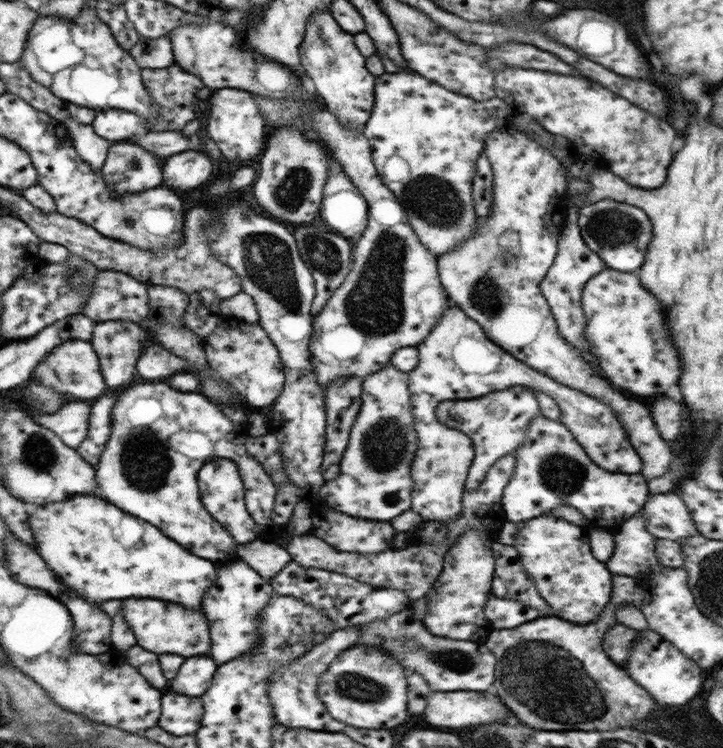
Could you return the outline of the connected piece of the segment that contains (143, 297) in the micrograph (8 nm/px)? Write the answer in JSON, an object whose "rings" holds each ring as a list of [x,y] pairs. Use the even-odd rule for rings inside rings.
{"rings":[[[108,270],[94,272],[100,272],[98,276],[93,278],[96,280],[96,292],[92,292],[92,296],[86,298],[86,304],[80,313],[90,317],[96,323],[118,319],[136,322],[146,321],[148,310],[150,310],[146,285],[123,272]]]}

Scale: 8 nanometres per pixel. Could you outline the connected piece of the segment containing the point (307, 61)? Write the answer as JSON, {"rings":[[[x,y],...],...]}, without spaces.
{"rings":[[[330,10],[318,11],[306,24],[306,33],[298,54],[304,72],[313,82],[314,90],[340,119],[340,123],[350,129],[364,128],[374,108],[376,77],[368,72],[365,56],[358,51],[354,35],[342,30]]]}

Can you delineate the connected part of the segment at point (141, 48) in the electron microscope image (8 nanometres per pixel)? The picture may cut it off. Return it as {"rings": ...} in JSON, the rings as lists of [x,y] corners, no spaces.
{"rings":[[[170,34],[160,38],[140,36],[140,40],[128,51],[142,69],[162,69],[176,64]]]}

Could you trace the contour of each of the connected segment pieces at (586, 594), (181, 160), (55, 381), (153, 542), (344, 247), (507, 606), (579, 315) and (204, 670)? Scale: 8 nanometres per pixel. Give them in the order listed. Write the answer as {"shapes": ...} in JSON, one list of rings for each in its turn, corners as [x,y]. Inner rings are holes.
{"shapes":[[[[544,514],[524,521],[512,544],[518,550],[518,559],[528,577],[552,608],[553,615],[575,625],[594,622],[612,600],[613,574],[604,560],[592,554],[589,540],[587,529]]],[[[186,150],[162,159],[164,182],[178,190],[192,190],[204,184],[214,173],[210,156],[200,150]]],[[[66,340],[66,344],[58,344],[41,364],[37,365],[32,377],[38,377],[42,385],[52,387],[68,398],[80,398],[85,401],[86,398],[96,398],[106,390],[104,375],[100,371],[100,360],[96,355],[91,342],[82,342],[82,340]]],[[[100,493],[92,494],[92,496],[78,494],[77,496],[72,497],[73,498],[70,501],[65,501],[64,503],[51,503],[46,506],[35,506],[34,511],[30,514],[30,518],[28,518],[28,521],[30,521],[30,529],[32,529],[32,535],[34,535],[34,539],[36,539],[36,550],[41,553],[42,559],[46,560],[46,564],[58,573],[58,577],[60,577],[62,583],[66,584],[66,589],[70,587],[70,589],[76,591],[76,595],[88,599],[88,602],[98,604],[114,599],[140,598],[165,600],[184,605],[184,607],[188,609],[202,610],[202,599],[205,598],[206,591],[210,590],[210,587],[214,586],[214,583],[217,582],[218,572],[216,572],[216,568],[218,568],[218,564],[194,556],[194,553],[188,552],[189,549],[184,550],[184,546],[178,544],[178,541],[173,540],[172,537],[167,537],[161,529],[156,527],[156,525],[132,516],[130,513],[124,512],[122,509],[118,508],[116,505],[109,504]]],[[[298,225],[294,230],[294,239],[296,240],[299,256],[301,260],[306,263],[306,266],[312,273],[313,280],[315,281],[315,296],[312,300],[311,311],[316,316],[322,312],[322,308],[326,306],[328,298],[344,283],[350,269],[352,268],[352,246],[346,238],[330,234],[324,226]],[[336,244],[336,248],[334,248]]],[[[490,596],[484,607],[486,619],[494,629],[512,629],[521,624],[540,618],[538,609],[516,599]]],[[[568,172],[567,196],[569,199],[569,206],[567,207],[568,211],[564,226],[558,236],[558,253],[553,263],[550,265],[548,272],[544,275],[544,279],[539,285],[539,290],[547,300],[553,317],[557,322],[558,334],[560,334],[566,342],[570,342],[574,348],[577,348],[577,350],[581,352],[582,359],[590,364],[590,368],[592,368],[598,376],[606,379],[606,375],[604,375],[600,363],[597,362],[597,357],[593,356],[590,343],[586,341],[586,335],[584,335],[586,315],[584,315],[584,309],[582,309],[582,292],[584,291],[585,285],[593,276],[606,268],[605,263],[598,257],[598,254],[586,246],[586,242],[582,239],[578,224],[578,210],[585,205],[582,203],[582,198],[590,192],[590,188],[591,184],[589,181],[578,179],[578,177],[572,177],[570,172]]],[[[210,656],[186,658],[176,676],[169,681],[168,689],[185,696],[202,697],[216,672],[216,663]]]]}

